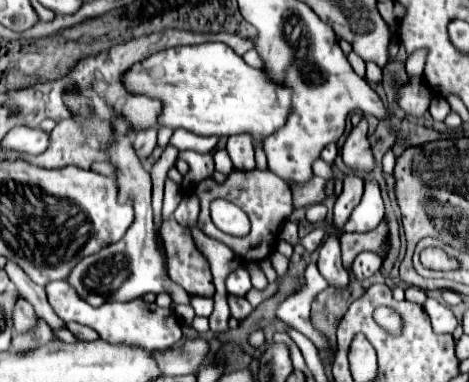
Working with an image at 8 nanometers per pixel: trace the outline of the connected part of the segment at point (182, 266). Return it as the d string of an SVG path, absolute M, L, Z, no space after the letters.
M171 216L163 220L161 236L167 248L169 278L193 296L213 296L215 286L209 264L195 248L189 230Z

